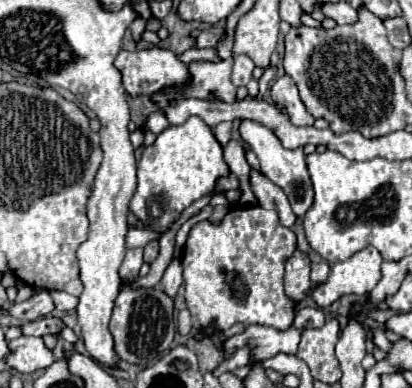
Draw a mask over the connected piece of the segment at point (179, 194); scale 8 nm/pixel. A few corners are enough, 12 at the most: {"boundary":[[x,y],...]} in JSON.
{"boundary":[[198,116],[168,126],[138,164],[130,210],[168,230],[228,174]]}

